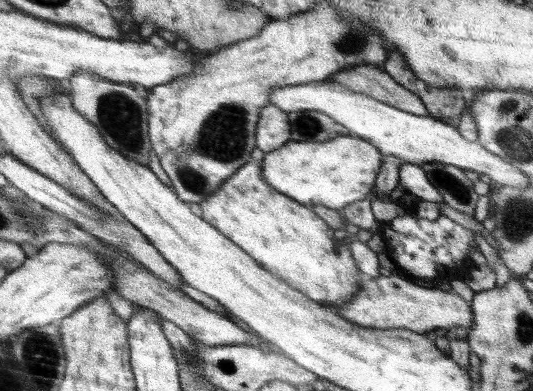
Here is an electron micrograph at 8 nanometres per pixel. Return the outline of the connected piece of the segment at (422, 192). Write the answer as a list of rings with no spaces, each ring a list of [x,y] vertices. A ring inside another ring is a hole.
[[[409,162],[403,163],[399,167],[400,186],[406,188],[408,192],[414,194],[419,200],[428,200],[429,202],[442,202],[439,191],[435,188],[425,176],[424,170],[416,164]]]

